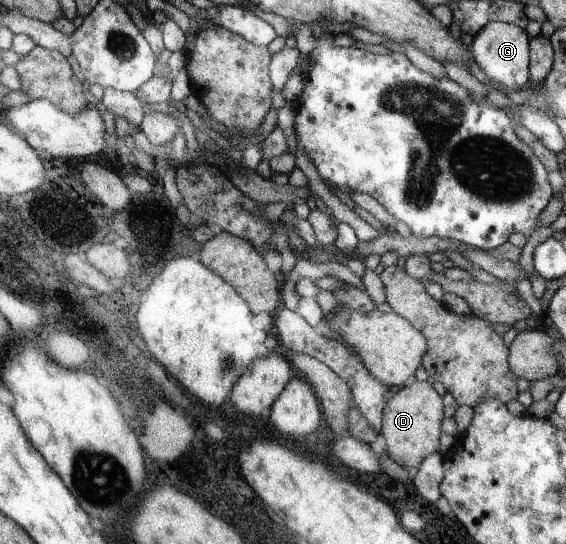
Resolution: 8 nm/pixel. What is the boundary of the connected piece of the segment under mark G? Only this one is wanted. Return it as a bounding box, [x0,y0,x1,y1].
[470,21,531,91]

